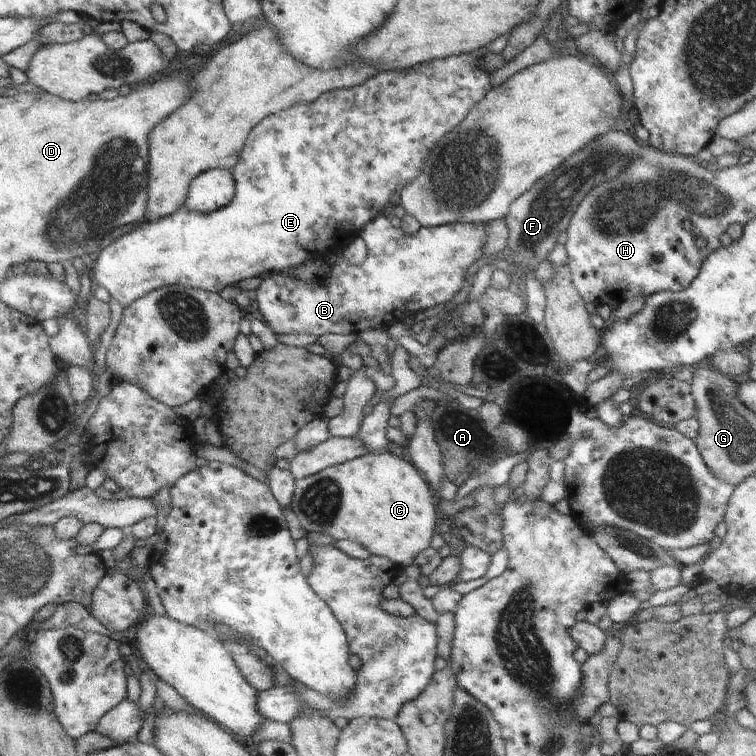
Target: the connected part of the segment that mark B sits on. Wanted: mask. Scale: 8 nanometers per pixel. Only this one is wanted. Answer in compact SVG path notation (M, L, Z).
M388 212L382 213L371 220L360 234L367 246L367 256L362 265L350 264L342 250L334 252L338 260L331 266L329 278L320 282L305 282L298 277L273 273L263 279L256 289L258 308L277 335L304 333L317 338L326 333L355 333L358 336L381 333L390 325L402 322L409 313L414 317L419 310L448 302L461 290L465 283L466 270L483 255L489 224L462 221L437 227L422 226L414 235L410 235L400 227L392 226Z

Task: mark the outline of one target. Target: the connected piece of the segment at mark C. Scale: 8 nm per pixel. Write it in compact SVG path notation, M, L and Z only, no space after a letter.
M387 450L366 453L361 457L323 468L312 476L295 481L294 496L290 509L298 517L302 528L308 533L322 533L332 540L353 540L365 546L372 555L386 557L400 569L414 564L415 556L429 548L436 530L438 515L430 486L421 472L404 458Z

